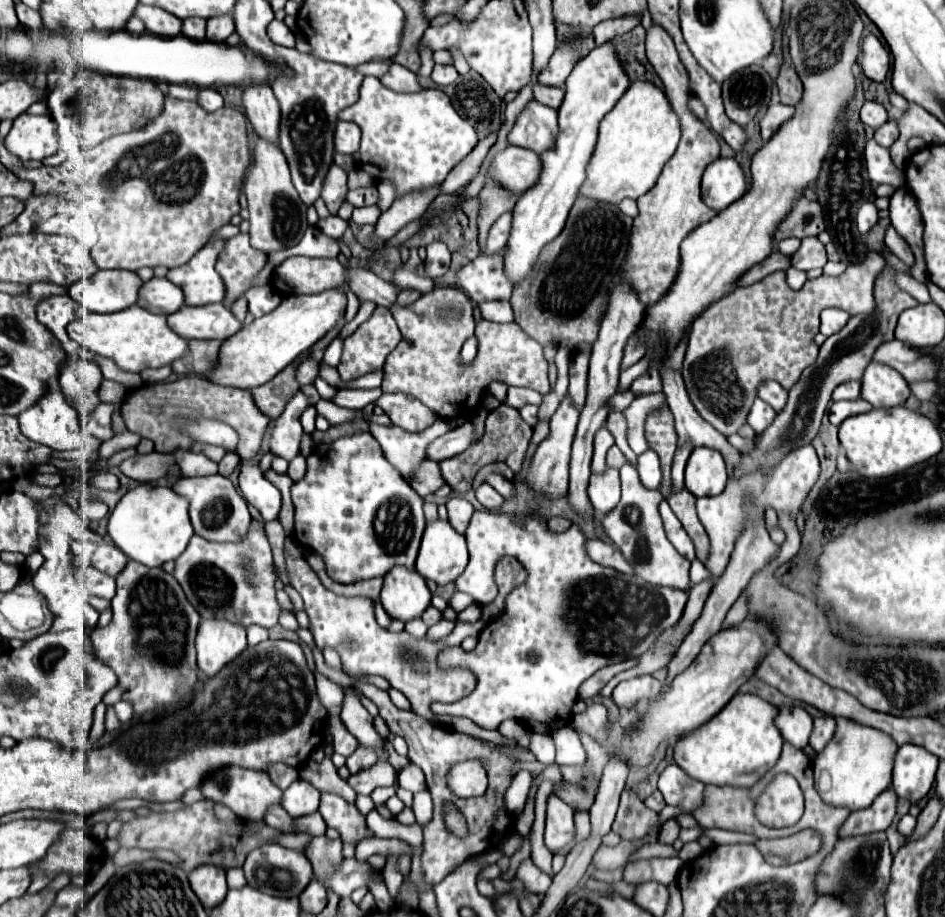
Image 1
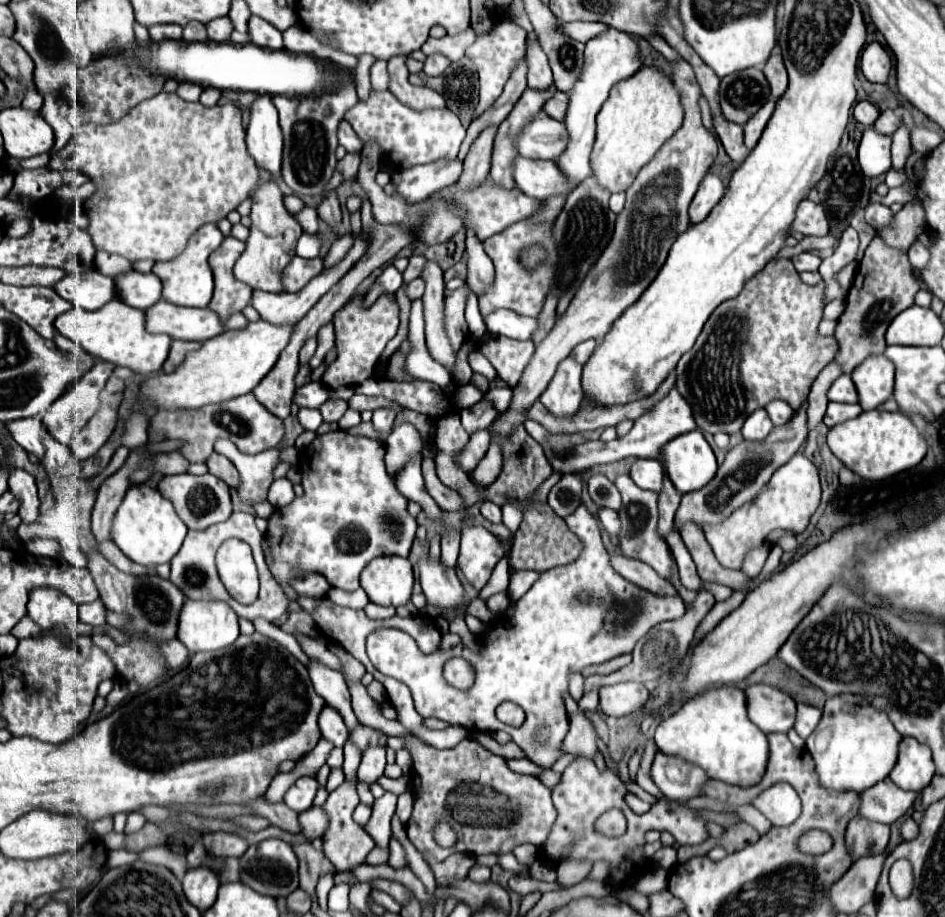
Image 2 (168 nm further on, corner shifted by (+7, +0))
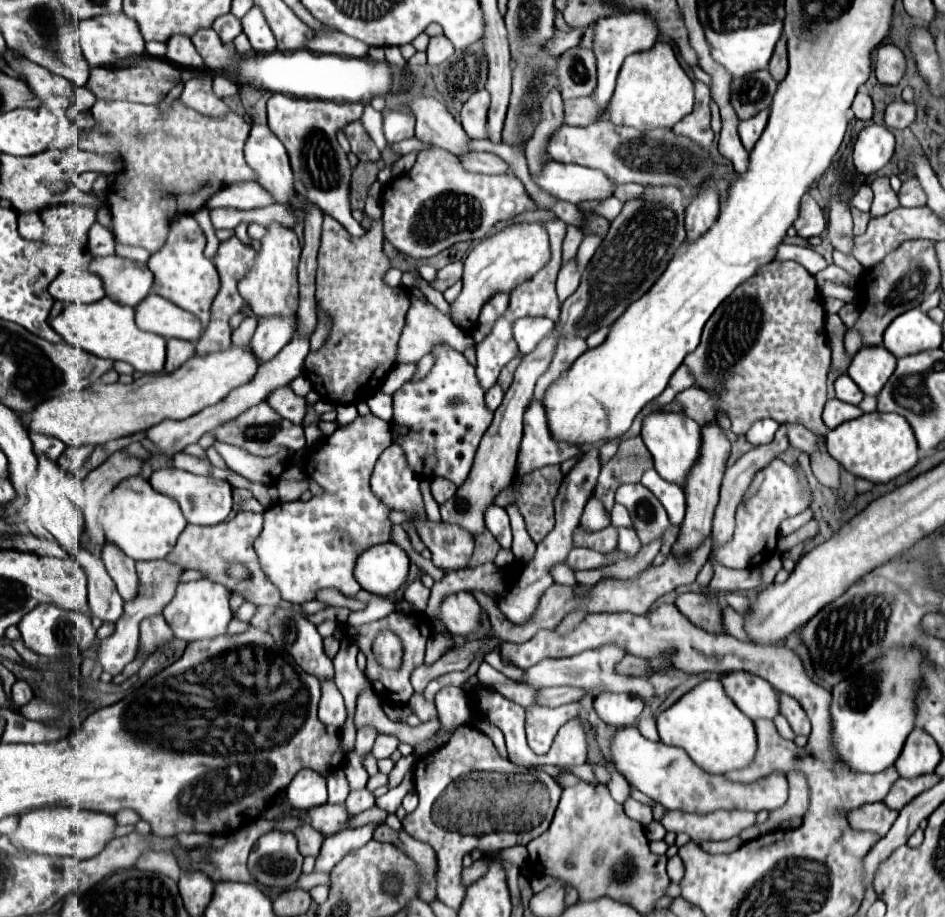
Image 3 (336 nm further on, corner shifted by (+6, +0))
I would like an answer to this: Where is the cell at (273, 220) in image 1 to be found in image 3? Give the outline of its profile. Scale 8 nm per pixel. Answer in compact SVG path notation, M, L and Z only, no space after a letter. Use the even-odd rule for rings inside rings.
M272 222L260 240L260 250L256 252L252 268L238 282L240 296L250 304L252 312L260 316L270 314L294 314L298 308L298 258L300 242L294 230L284 228L280 222Z

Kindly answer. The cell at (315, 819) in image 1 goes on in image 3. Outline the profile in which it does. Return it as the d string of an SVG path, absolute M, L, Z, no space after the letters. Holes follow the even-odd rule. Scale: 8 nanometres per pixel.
M322 804L308 810L308 822L322 834L336 834L350 820L344 804Z

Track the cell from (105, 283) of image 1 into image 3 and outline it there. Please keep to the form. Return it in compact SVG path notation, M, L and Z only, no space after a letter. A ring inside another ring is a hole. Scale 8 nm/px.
M88 270L76 272L74 276L58 274L52 280L48 290L56 300L66 302L66 304L74 304L74 302L90 304L90 302L98 302L100 298L106 296L100 276L96 276Z

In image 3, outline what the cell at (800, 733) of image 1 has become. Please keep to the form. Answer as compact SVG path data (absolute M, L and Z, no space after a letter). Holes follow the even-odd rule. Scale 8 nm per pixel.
M732 672L722 678L726 694L752 720L774 720L780 714L780 694L770 682L748 672Z

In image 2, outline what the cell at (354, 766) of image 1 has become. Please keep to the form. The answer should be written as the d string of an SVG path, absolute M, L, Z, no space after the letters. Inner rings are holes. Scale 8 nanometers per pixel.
M359 724L355 730L353 730L353 740L355 740L355 744L361 748L361 750L365 750L367 746L379 746L381 744L381 740L385 740L385 744L387 744L387 736L381 732L381 730L375 730L375 728L369 728L369 726L363 726L363 724Z

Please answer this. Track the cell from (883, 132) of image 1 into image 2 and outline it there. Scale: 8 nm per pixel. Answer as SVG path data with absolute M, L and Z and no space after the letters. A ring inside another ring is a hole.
M885 110L885 112L881 112L881 116L879 116L877 122L873 124L873 128L879 130L881 134L893 134L899 126L901 126L901 116L899 116L895 110Z

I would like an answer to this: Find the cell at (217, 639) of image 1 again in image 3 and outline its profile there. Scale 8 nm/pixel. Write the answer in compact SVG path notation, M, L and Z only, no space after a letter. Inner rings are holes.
M210 580L186 582L186 584L178 584L176 596L164 608L162 614L168 622L168 626L172 628L174 638L184 640L184 642L210 640L210 638L218 638L218 636L226 634L226 630L228 630L228 624L232 620L228 598L230 598L228 590L216 582L210 582Z

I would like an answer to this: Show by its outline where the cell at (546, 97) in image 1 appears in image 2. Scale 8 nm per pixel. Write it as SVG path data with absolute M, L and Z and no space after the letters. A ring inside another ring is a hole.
M555 92L553 98L549 98L543 106L543 110L555 118L555 120L563 120L565 114L567 114L567 106L569 106L569 94L565 92Z

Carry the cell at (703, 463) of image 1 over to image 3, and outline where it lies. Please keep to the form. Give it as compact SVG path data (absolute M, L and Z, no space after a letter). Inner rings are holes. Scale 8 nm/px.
M652 412L650 416L644 418L644 426L642 426L642 438L646 448L650 450L652 458L654 458L654 468L656 472L668 480L668 482L676 482L680 486L686 484L688 474L692 470L692 466L698 462L700 458L700 450L702 450L702 428L688 416L684 416L682 412Z

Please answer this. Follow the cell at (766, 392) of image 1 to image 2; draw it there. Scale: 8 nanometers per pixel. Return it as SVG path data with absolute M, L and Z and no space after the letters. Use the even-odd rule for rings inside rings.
M769 402L769 406L765 406L765 410L767 410L773 426L785 426L793 418L793 410L785 402Z

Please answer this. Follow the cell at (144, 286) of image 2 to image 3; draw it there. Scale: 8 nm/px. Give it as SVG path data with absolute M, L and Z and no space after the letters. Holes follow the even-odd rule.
M106 256L94 258L88 268L102 278L106 296L114 302L138 306L152 292L154 274L146 268L146 264L120 256Z

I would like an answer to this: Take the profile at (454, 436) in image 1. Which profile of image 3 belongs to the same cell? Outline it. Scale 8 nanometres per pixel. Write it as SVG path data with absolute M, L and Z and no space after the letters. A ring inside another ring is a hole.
M494 384L488 392L486 392L486 406L490 412L494 412L500 404L502 404L502 398L504 398L504 392L498 384Z

